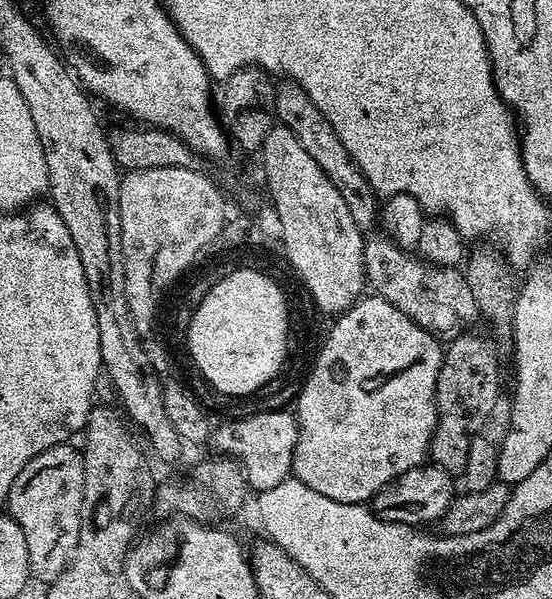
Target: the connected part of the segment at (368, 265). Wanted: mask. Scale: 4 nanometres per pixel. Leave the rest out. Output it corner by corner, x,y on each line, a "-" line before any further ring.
376,232
368,234
365,243
365,276
368,284
377,288
374,289
376,296
399,307
399,311
420,323
431,334
442,335
448,329
464,330
469,316
474,316
477,308
468,276
457,267
448,269
442,265
431,265
390,241
384,232

